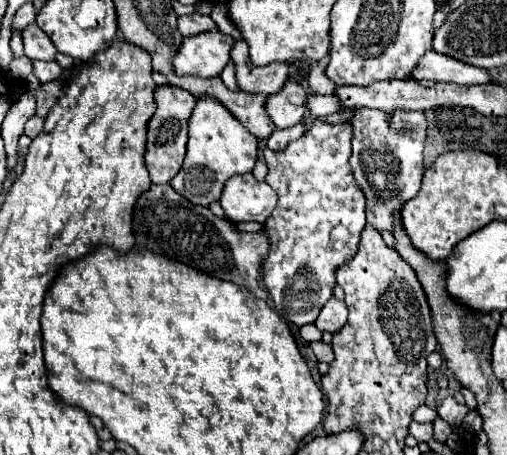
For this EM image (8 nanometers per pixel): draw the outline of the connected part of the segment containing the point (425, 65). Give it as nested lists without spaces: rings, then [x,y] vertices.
[[[427,50],[423,58],[419,58],[415,70],[409,74],[411,80],[435,80],[435,82],[455,82],[463,86],[471,84],[487,84],[487,70],[479,70],[475,66],[467,66],[455,58],[447,58],[435,50]]]

